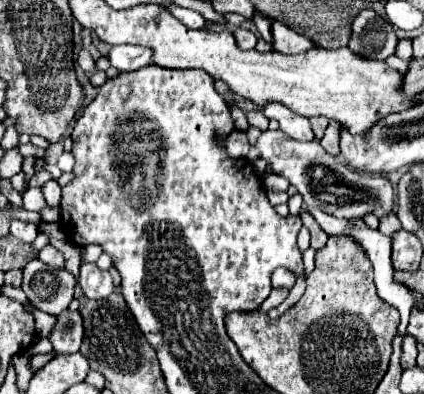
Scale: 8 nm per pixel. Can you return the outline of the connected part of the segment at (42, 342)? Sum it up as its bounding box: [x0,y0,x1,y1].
[28,337,52,355]

